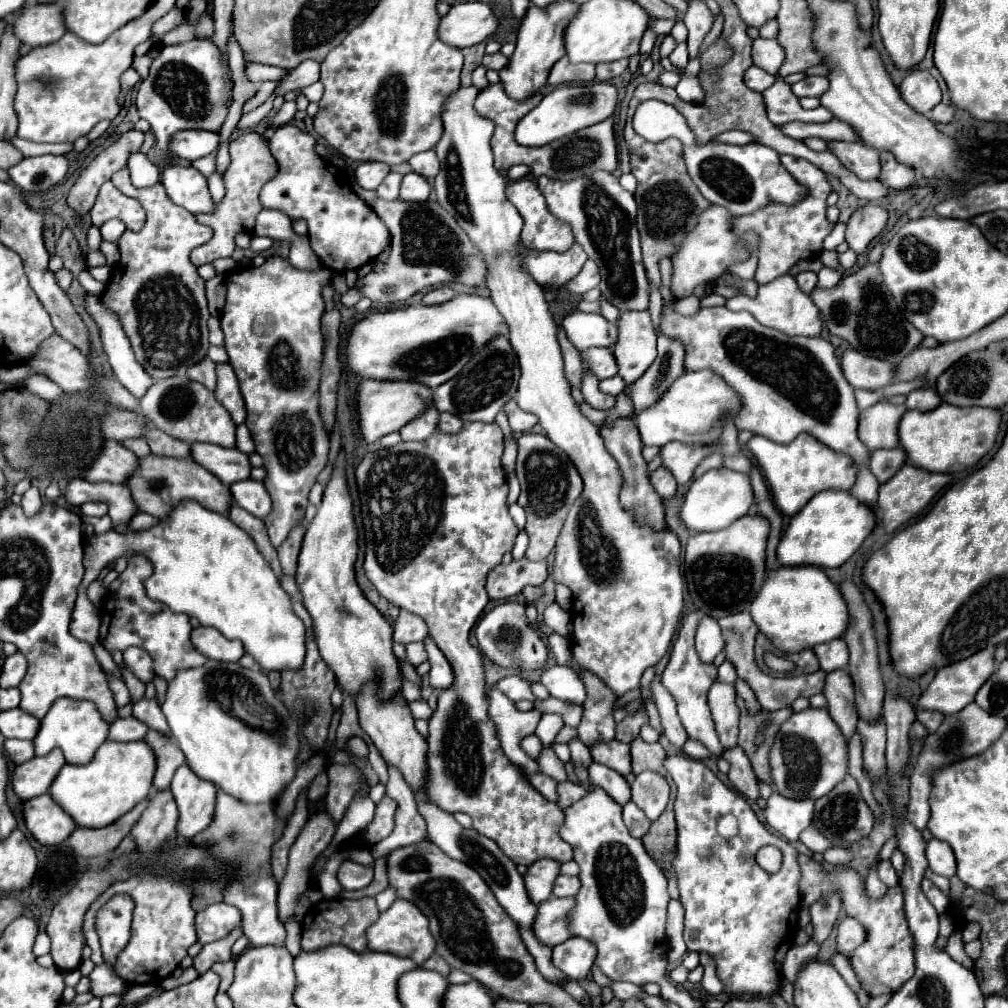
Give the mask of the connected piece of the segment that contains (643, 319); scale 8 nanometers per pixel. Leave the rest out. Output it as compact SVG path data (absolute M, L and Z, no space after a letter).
M623 312L617 320L617 342L613 344L613 356L619 368L619 376L625 384L635 382L657 358L657 336L649 312Z

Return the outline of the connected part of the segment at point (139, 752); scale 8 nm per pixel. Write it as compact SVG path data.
M105 740L89 764L83 766L65 764L59 778L55 778L55 782L51 784L49 794L63 808L67 808L67 814L75 818L77 826L85 828L109 826L111 822L127 814L151 792L155 766L157 766L155 754L145 740L139 742Z

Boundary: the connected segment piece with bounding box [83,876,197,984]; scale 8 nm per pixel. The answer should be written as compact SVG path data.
M129 878L129 880L117 880L113 882L87 910L85 914L85 936L89 940L89 946L93 948L91 960L93 964L101 964L101 944L99 936L95 930L95 916L97 910L109 902L111 896L117 894L129 894L135 902L135 912L133 912L133 928L131 928L131 940L127 948L119 954L115 970L117 974L127 982L127 984L155 984L157 980L167 978L173 974L173 970L181 964L181 960L187 956L187 950L191 944L197 942L195 934L195 910L191 908L191 898L193 892L187 886L181 886L177 882L171 882L173 878Z

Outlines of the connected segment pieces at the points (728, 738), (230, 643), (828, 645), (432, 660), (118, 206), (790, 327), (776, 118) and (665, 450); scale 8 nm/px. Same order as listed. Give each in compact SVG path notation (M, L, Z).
M713 682L709 690L709 706L715 720L715 730L719 734L723 750L737 746L737 724L739 724L739 708L735 706L735 686Z
M213 626L195 628L191 634L191 642L207 658L215 658L221 662L237 662L245 654L245 648L241 646L239 640L225 638Z
M841 638L825 642L825 644L817 644L813 650L821 662L823 672L831 672L831 670L847 666L847 658L849 658L847 644Z
M427 636L423 640L425 644L425 650L427 650L427 656L429 656L429 664L431 664L431 670L429 670L429 684L433 688L439 688L443 690L447 684L451 684L453 680L453 672L451 672L451 666L447 664L443 652L437 648L437 644Z
M105 182L99 190L95 206L91 208L91 220L95 226L101 226L111 218L123 220L129 230L141 230L143 222L145 222L141 204L137 200L121 194L111 182Z
M789 274L775 278L773 282L769 282L765 286L759 286L755 298L749 298L749 296L741 294L741 296L729 298L725 306L729 310L733 310L733 312L745 310L745 312L753 314L753 318L759 324L769 326L769 328L777 328L777 330L781 330L781 332L785 332L789 336L819 336L821 328L823 328L819 308L815 306L815 302L811 300L809 294L799 290L795 278L789 276Z
M777 78L777 82L763 92L763 98L765 98L765 106L767 106L767 118L777 126L783 126L793 120L827 122L833 118L833 114L823 106L813 108L813 110L801 108L797 96L791 94L791 86L785 84L781 78Z
M669 442L667 446L661 448L661 466L667 468L677 484L687 484L691 482L693 470L697 464L709 454L715 452L715 448L697 448L697 446L683 446L681 442Z

